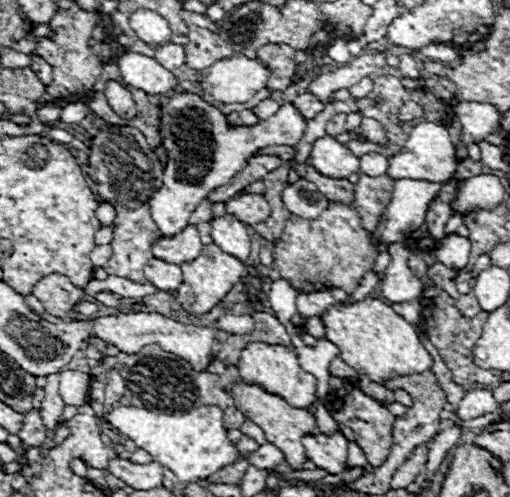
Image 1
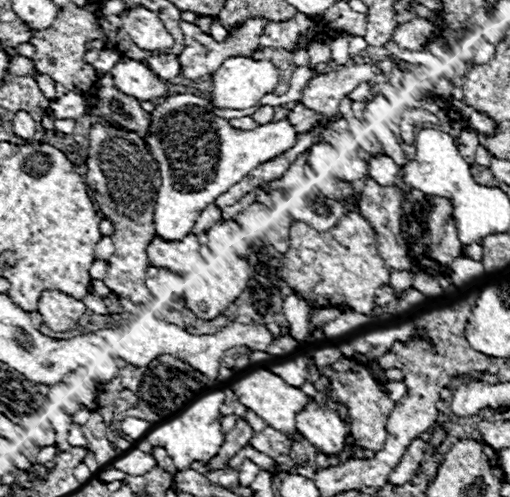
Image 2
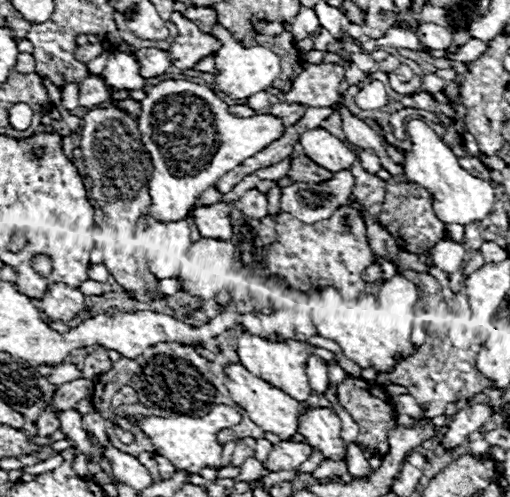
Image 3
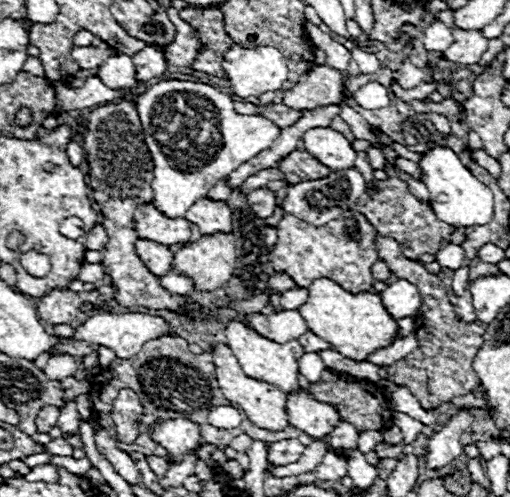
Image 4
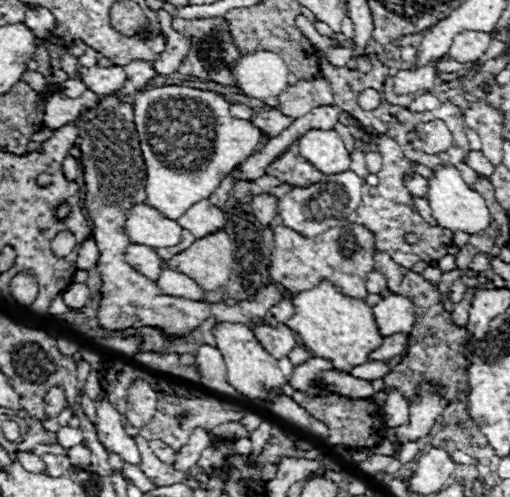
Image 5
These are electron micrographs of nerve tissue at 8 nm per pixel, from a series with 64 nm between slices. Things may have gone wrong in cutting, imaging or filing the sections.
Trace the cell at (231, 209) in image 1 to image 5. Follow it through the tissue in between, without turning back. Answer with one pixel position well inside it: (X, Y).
(265, 207)

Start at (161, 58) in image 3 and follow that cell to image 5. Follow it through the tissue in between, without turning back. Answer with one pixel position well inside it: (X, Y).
(139, 72)

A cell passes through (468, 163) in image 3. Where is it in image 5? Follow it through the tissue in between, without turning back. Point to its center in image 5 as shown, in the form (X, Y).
(500, 233)

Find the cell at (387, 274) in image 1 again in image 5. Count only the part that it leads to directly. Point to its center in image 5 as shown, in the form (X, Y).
(394, 315)

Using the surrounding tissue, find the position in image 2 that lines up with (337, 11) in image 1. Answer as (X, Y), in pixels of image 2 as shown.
(336, 17)

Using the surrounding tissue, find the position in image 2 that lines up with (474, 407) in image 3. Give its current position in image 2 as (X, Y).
(468, 393)

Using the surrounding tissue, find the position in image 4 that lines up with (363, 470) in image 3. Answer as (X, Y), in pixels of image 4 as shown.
(359, 469)

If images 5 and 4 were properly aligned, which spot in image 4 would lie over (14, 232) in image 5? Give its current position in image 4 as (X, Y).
(21, 216)

